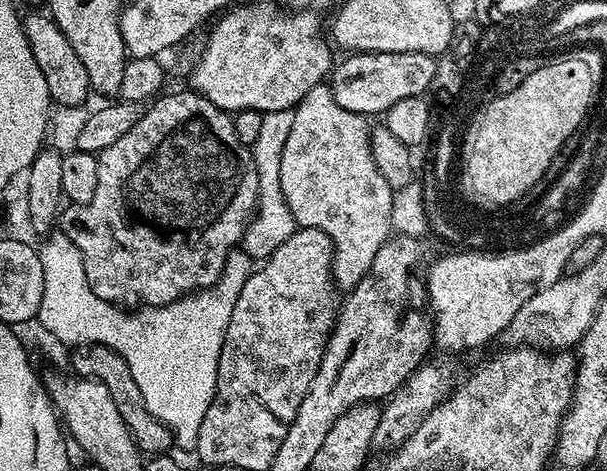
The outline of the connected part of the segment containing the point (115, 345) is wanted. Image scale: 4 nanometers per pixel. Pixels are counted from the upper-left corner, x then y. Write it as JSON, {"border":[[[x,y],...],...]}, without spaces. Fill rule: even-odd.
{"border":[[[52,232],[41,242],[44,243],[39,243],[38,249],[42,260],[44,287],[39,320],[69,348],[105,346],[118,352],[118,356],[126,360],[130,376],[134,376],[134,381],[138,383],[138,389],[142,391],[142,400],[146,400],[146,408],[150,408],[153,416],[172,431],[175,449],[195,451],[198,444],[198,428],[202,428],[206,408],[210,408],[216,395],[218,356],[222,352],[222,340],[226,336],[226,328],[230,328],[230,315],[234,312],[234,304],[238,304],[238,292],[242,292],[242,284],[246,284],[253,272],[252,257],[241,248],[234,249],[230,252],[216,285],[209,286],[206,290],[197,290],[195,294],[186,294],[165,306],[136,308],[129,312],[117,306],[115,302],[107,302],[94,296],[86,280],[82,252],[74,248],[70,236]]]}

